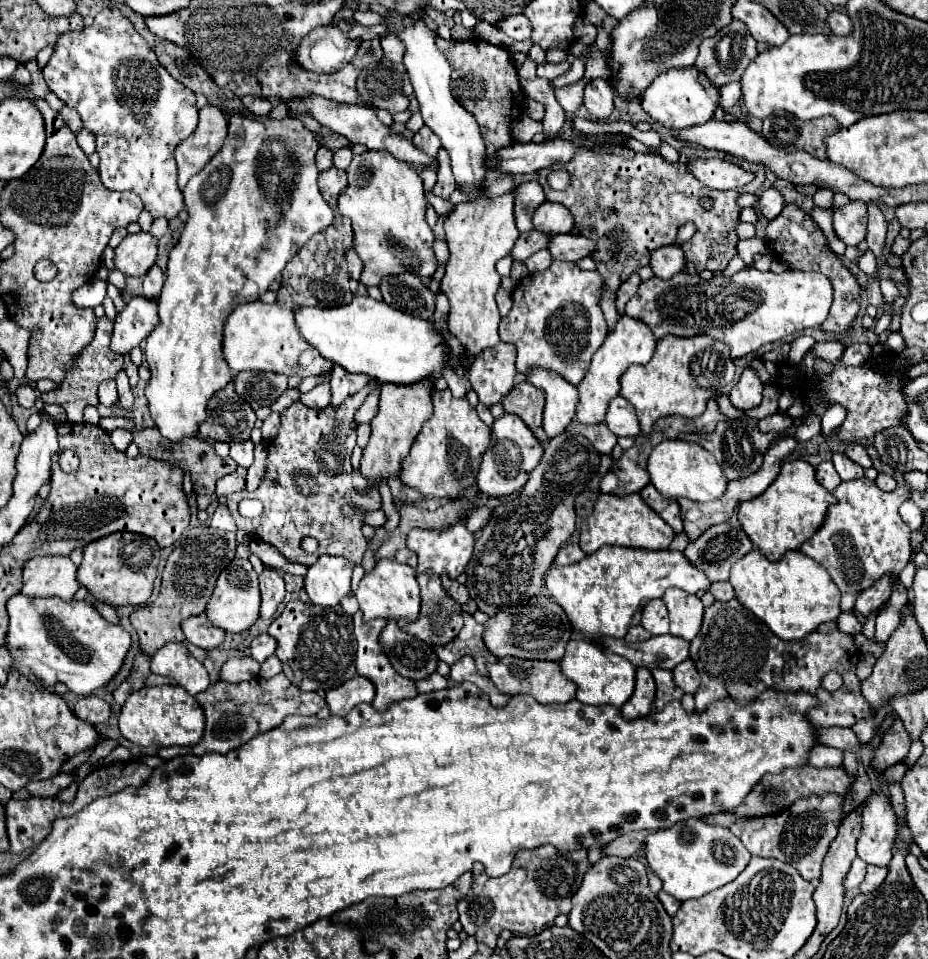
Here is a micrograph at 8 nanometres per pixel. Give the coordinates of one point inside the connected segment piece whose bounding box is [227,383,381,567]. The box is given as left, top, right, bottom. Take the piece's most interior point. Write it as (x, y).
(308, 480)

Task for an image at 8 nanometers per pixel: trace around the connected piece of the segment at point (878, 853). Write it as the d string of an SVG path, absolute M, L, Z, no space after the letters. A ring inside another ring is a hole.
M881 793L869 795L863 809L863 833L857 841L857 855L869 865L887 867L897 839L897 821L889 799Z

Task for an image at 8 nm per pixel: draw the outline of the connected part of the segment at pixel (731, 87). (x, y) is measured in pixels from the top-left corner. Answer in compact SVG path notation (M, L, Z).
M727 83L727 85L719 87L719 105L725 111L729 111L731 107L735 107L739 99L741 99L741 87L739 87L739 83Z

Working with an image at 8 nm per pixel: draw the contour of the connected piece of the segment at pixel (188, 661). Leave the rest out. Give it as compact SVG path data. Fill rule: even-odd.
M167 643L151 657L151 671L175 679L191 695L197 695L209 687L209 673L201 661L197 661L185 643Z

